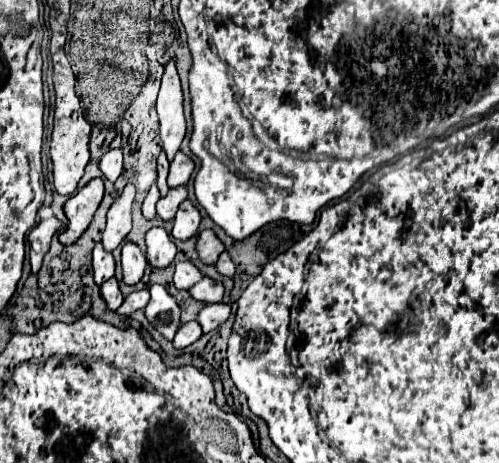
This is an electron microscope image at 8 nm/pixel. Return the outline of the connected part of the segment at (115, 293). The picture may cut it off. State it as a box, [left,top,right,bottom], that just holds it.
[101,277,125,309]

